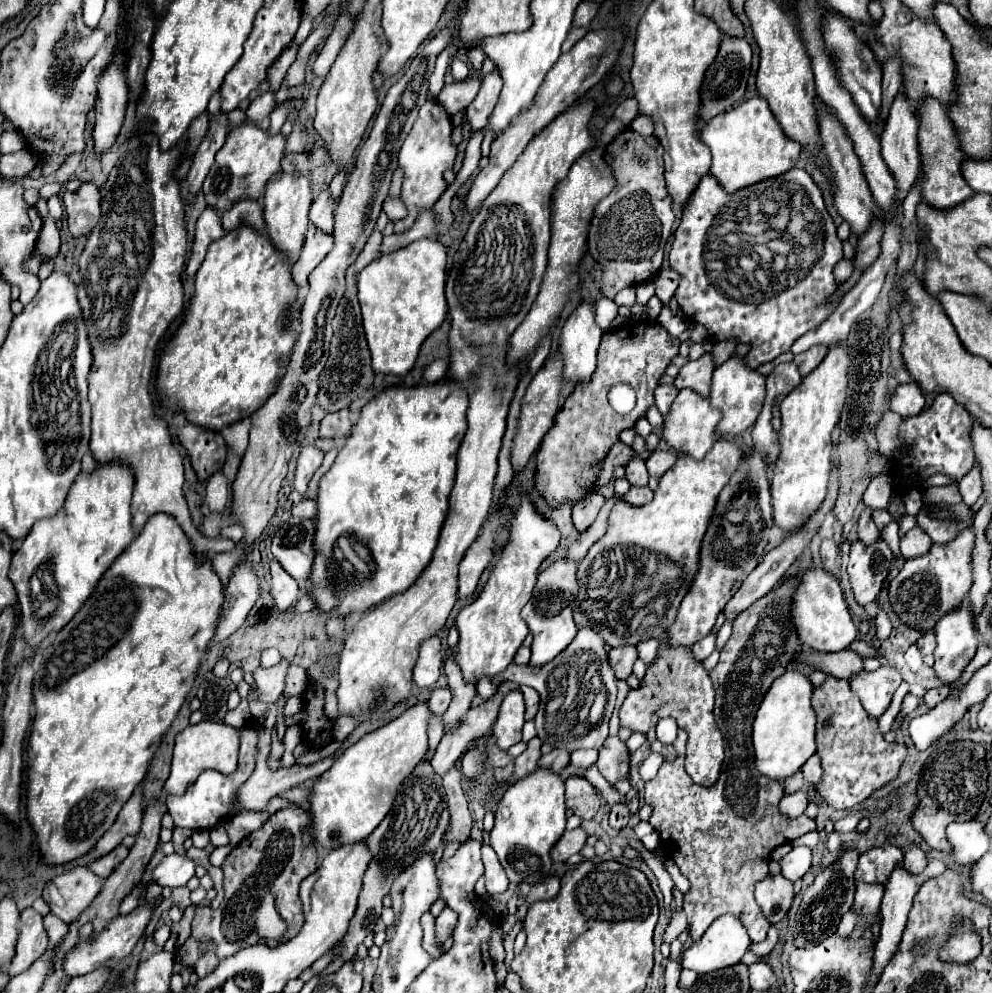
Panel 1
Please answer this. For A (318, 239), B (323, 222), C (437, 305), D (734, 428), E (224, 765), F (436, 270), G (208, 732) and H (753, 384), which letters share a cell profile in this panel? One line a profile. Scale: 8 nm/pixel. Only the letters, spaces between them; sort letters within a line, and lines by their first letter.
A
B
C F
D H
E G

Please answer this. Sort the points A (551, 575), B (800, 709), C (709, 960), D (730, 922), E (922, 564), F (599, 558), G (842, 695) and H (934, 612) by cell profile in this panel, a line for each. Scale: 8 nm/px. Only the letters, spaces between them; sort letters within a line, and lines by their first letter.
A
B
C D
E H
F
G

